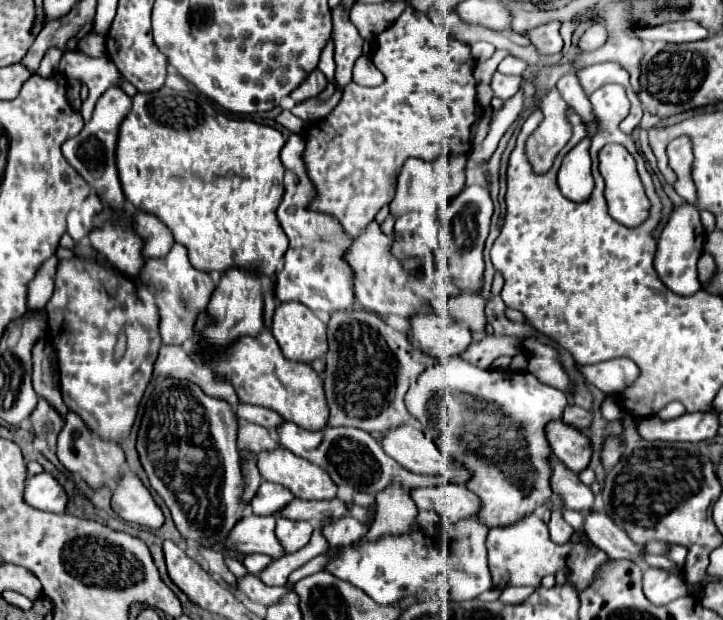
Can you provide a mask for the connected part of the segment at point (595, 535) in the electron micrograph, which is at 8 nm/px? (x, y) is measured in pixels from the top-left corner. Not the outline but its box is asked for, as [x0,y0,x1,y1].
[584,512,644,562]

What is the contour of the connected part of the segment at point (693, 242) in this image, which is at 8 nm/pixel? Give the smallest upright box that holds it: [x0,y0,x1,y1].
[654,204,706,296]

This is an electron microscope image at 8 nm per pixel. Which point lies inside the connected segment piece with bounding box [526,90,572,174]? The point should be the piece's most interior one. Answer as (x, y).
(543, 146)

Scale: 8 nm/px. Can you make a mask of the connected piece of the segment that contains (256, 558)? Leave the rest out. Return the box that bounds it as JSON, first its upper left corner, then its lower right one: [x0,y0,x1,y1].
[243,553,272,574]

